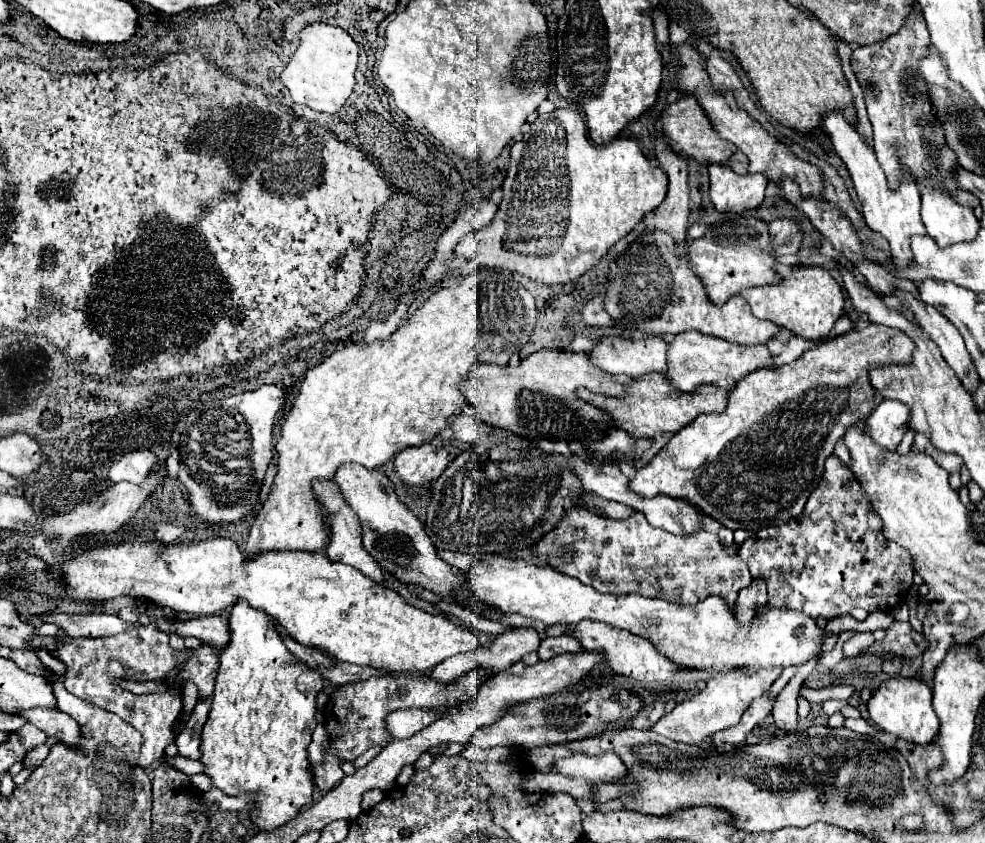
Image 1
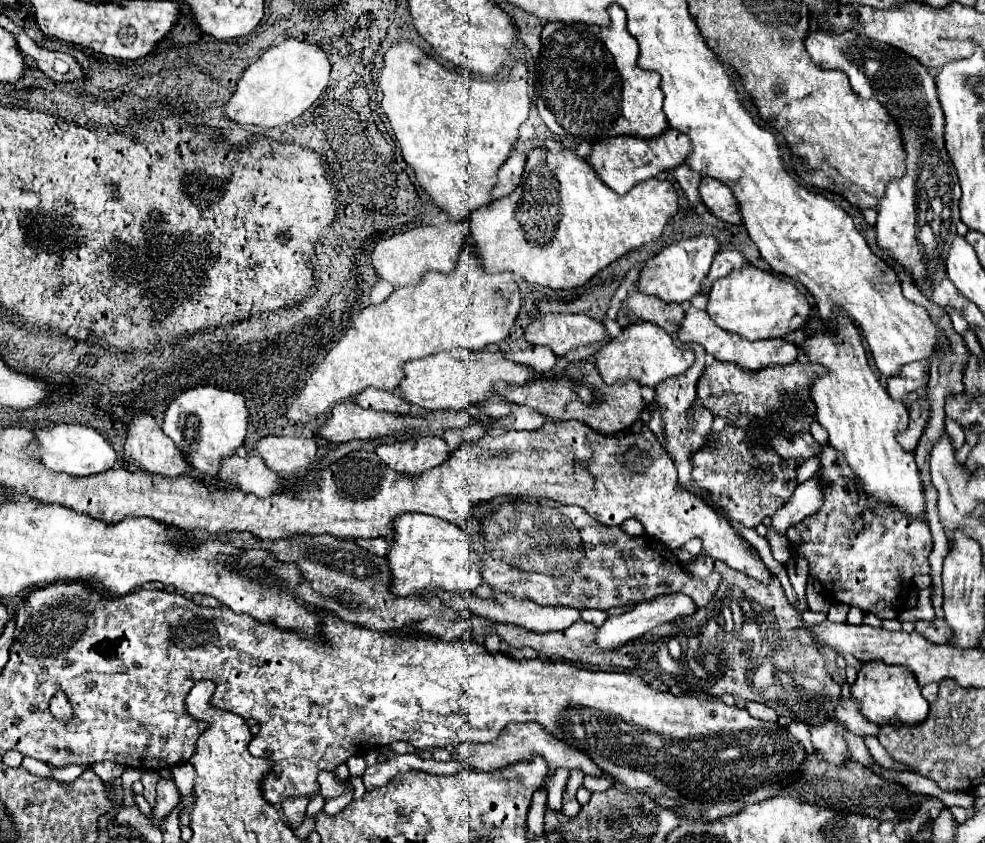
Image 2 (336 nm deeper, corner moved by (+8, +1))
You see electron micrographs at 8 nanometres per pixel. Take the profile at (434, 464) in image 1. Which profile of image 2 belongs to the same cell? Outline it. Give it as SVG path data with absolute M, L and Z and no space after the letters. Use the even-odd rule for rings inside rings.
M420 437L376 447L376 455L388 467L404 475L420 475L432 467L438 467L448 459L448 453L450 449L440 437Z

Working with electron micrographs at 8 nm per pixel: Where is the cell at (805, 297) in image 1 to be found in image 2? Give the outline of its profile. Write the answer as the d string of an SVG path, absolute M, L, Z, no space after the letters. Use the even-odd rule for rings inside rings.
M752 265L730 271L726 277L716 279L708 293L708 315L712 321L740 337L750 341L784 337L788 331L798 331L810 319L812 307L804 293L800 293L792 281L784 281L784 277L768 273L764 269L756 269Z

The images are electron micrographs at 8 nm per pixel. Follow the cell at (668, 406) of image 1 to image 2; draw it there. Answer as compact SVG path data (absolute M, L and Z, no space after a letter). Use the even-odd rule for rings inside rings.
M592 361L574 363L564 377L558 377L552 383L546 379L536 379L526 385L508 385L508 383L496 385L496 391L512 403L528 405L554 421L570 421L570 419L582 421L584 425L590 425L594 431L604 435L620 433L624 429L640 429L642 413L646 409L646 401L642 399L640 389L642 385L630 379L606 385L602 381L602 375L598 373L598 367Z

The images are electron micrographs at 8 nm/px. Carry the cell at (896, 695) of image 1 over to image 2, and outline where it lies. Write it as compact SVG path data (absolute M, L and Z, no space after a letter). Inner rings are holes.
M882 661L864 663L852 685L852 697L860 705L860 713L876 725L918 725L928 717L928 701L920 693L920 685L906 667L886 665Z

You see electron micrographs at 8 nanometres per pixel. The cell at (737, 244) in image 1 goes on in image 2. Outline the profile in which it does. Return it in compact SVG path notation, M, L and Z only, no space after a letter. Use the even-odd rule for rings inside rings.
M692 237L692 239L682 239L678 243L672 243L664 247L656 257L652 257L646 267L640 273L638 289L644 293L652 293L660 297L662 301L674 301L674 303L686 303L694 295L702 293L702 283L710 271L714 255L720 251L720 241L716 237Z

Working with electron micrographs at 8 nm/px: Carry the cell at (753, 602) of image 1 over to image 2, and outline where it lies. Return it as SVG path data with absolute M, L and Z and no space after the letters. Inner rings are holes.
M812 477L806 483L798 485L794 495L790 497L790 501L774 513L770 529L784 535L788 527L792 527L792 525L800 523L804 517L812 515L816 509L820 509L820 505L822 505L822 487L820 487L818 479Z

